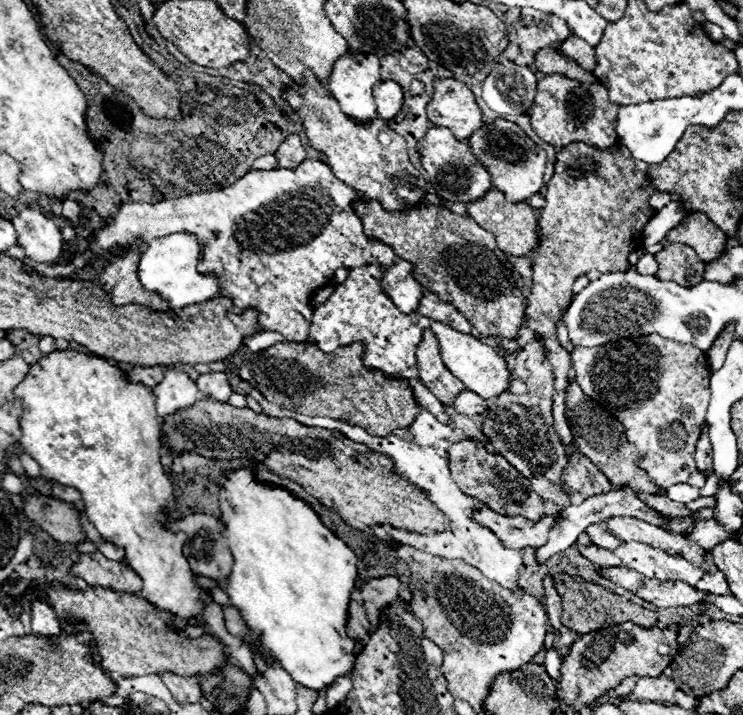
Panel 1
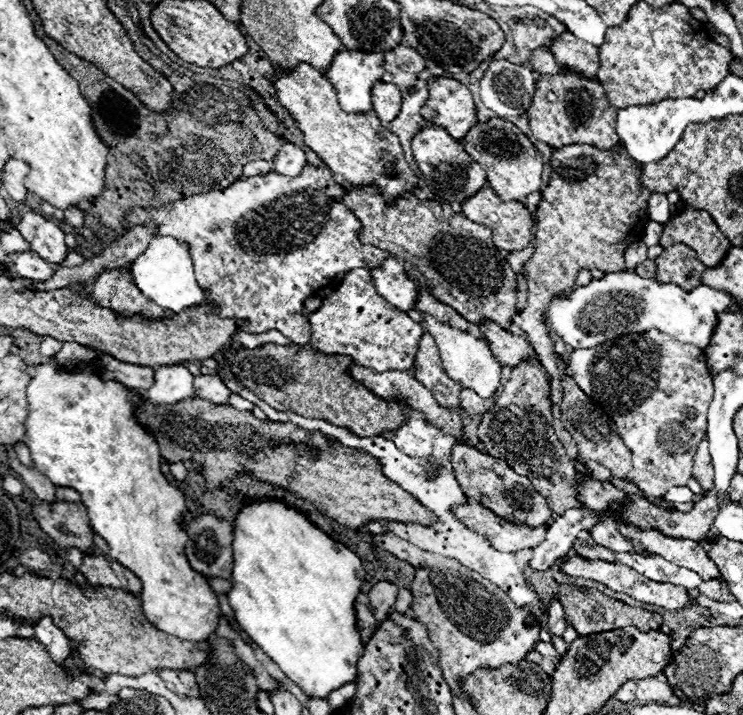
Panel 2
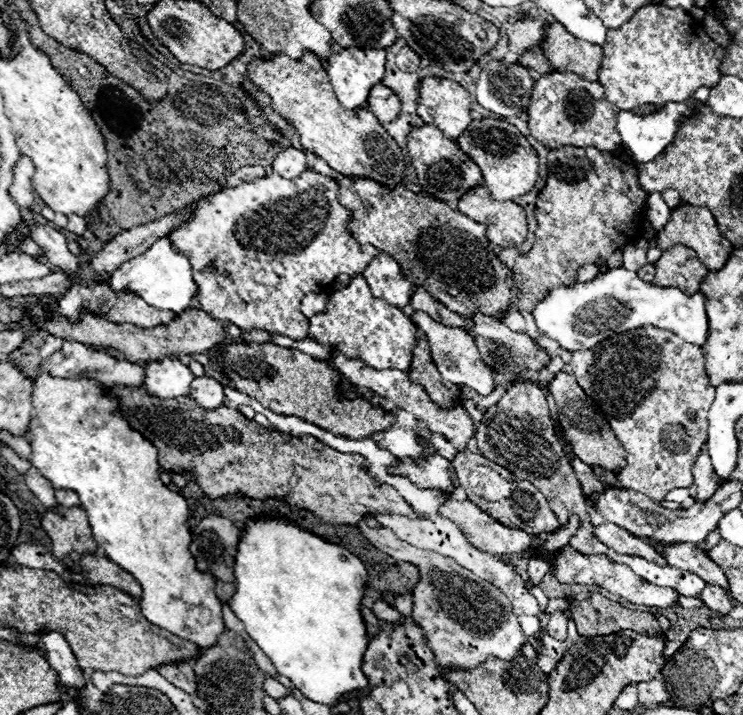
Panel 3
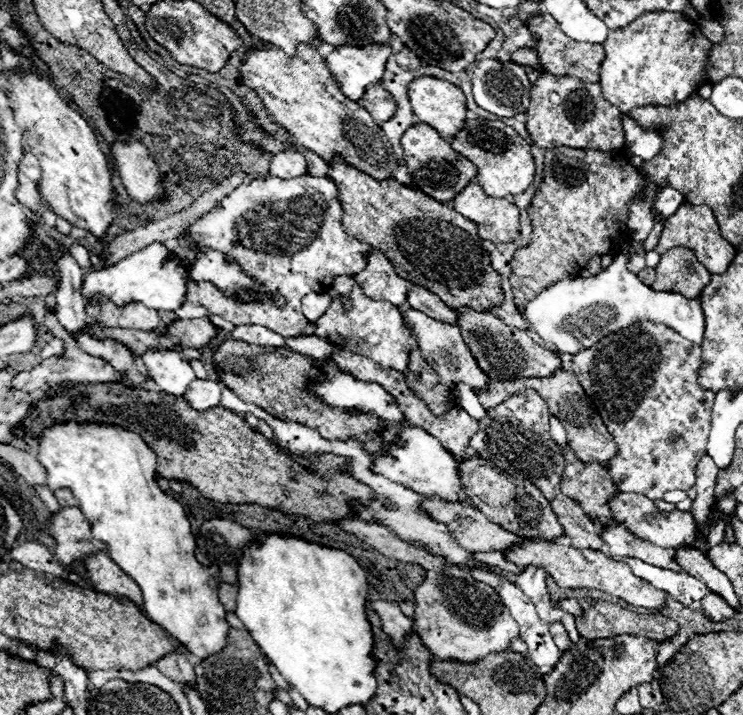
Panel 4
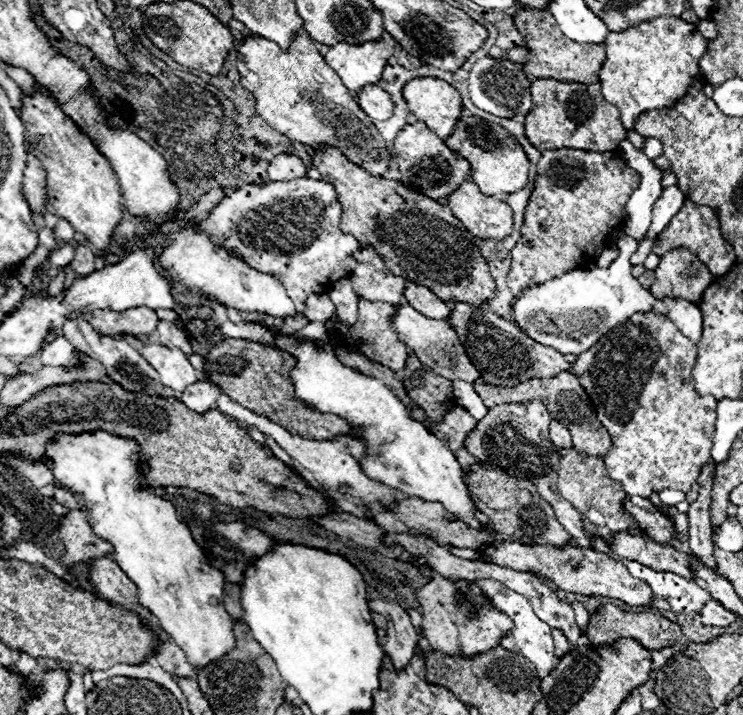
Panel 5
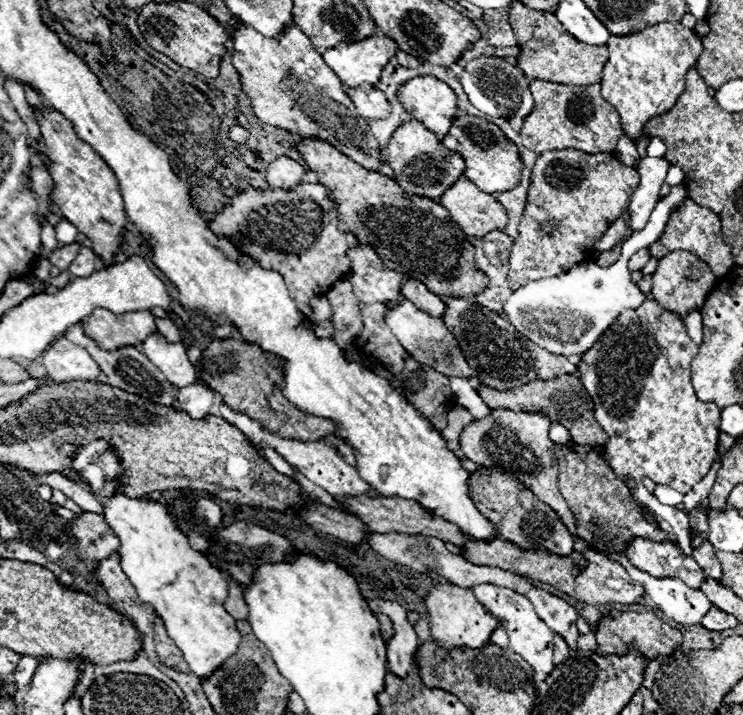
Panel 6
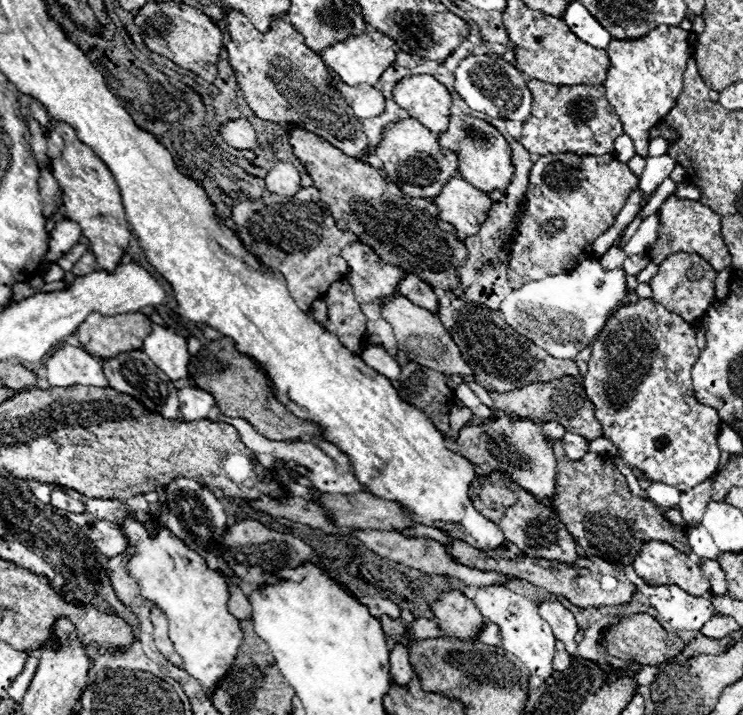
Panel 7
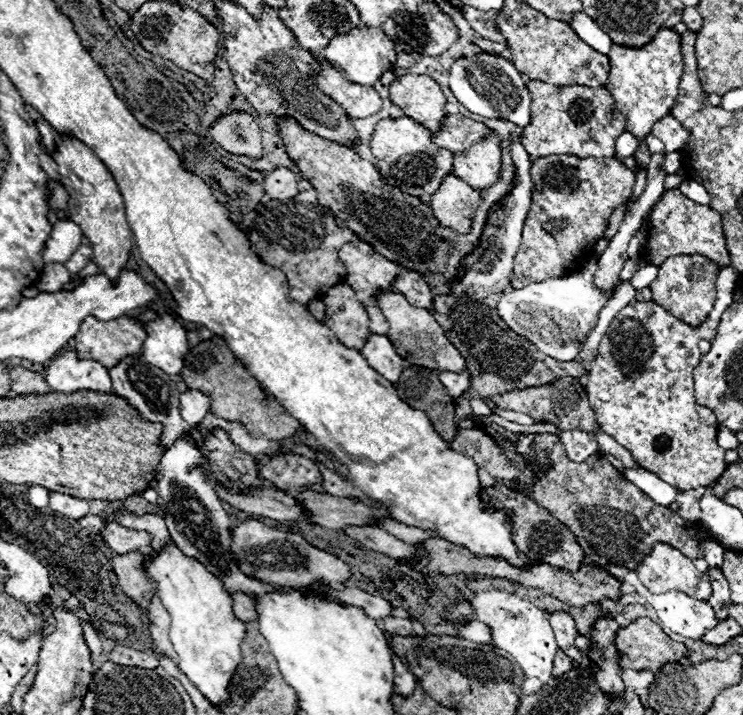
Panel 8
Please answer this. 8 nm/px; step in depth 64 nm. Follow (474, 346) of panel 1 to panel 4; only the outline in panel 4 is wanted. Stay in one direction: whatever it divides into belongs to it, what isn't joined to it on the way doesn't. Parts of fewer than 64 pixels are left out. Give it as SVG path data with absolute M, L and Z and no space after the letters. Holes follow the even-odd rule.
M412 308L404 312L404 320L414 330L414 334L418 336L418 346L420 346L422 354L426 356L426 362L436 368L436 372L438 372L438 376L442 376L442 380L454 382L454 384L464 382L474 390L486 390L488 388L490 378L478 368L478 362L472 356L468 344L464 342L462 332L460 332L458 326L432 320L424 312L418 312L418 310L412 310Z

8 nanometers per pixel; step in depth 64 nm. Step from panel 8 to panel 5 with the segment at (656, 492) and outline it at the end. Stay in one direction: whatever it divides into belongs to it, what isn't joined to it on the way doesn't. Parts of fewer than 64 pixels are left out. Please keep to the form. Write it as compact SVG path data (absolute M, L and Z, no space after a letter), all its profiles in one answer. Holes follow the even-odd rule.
M662 490L658 496L666 506L676 506L678 502L682 502L686 498L686 494L678 492L678 490Z

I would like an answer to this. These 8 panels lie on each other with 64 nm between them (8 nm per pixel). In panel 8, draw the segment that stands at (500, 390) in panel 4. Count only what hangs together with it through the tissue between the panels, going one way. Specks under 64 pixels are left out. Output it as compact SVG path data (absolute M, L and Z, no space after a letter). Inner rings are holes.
M560 378L550 384L542 386L532 386L524 390L512 390L506 394L496 394L492 396L492 402L502 408L502 410L514 410L514 412L524 412L532 416L536 422L552 422L560 430L582 430L582 432L592 432L596 434L600 430L594 410L590 408L590 402L586 398L584 386L576 378Z

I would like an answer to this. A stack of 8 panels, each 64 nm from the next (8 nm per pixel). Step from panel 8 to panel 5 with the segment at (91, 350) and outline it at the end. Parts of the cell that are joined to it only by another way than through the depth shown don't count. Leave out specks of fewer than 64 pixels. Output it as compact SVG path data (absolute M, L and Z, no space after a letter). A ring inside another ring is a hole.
M110 308L88 312L92 328L102 336L150 336L158 326L158 316L152 308L130 308L114 312Z

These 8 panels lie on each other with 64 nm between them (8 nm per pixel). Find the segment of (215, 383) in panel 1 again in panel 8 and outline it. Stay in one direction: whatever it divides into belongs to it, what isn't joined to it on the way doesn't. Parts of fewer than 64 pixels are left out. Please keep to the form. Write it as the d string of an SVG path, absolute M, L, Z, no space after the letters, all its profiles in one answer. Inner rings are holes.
M186 390L180 396L180 412L182 412L182 418L190 426L194 426L202 422L202 418L210 412L210 398L200 390Z

